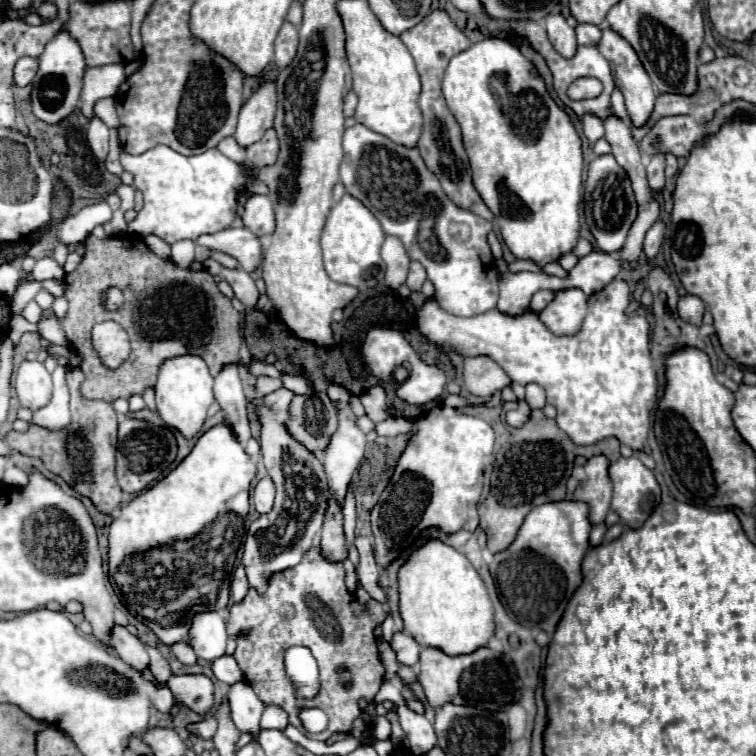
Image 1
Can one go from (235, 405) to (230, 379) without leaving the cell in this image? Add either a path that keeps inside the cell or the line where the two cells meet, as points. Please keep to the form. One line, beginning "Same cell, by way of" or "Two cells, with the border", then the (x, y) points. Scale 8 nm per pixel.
Same cell, by way of (235, 392)

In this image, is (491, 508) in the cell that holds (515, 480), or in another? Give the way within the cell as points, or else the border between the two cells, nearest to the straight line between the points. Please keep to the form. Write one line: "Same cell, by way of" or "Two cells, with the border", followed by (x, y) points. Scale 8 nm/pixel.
Same cell, by way of (492, 500)

